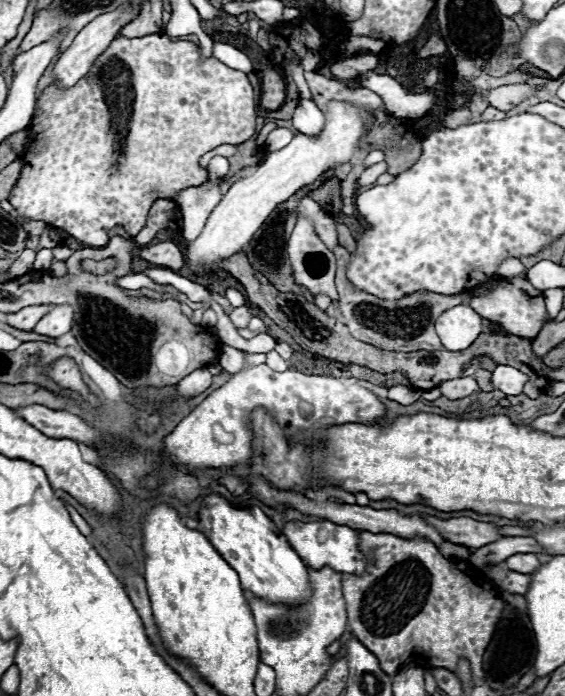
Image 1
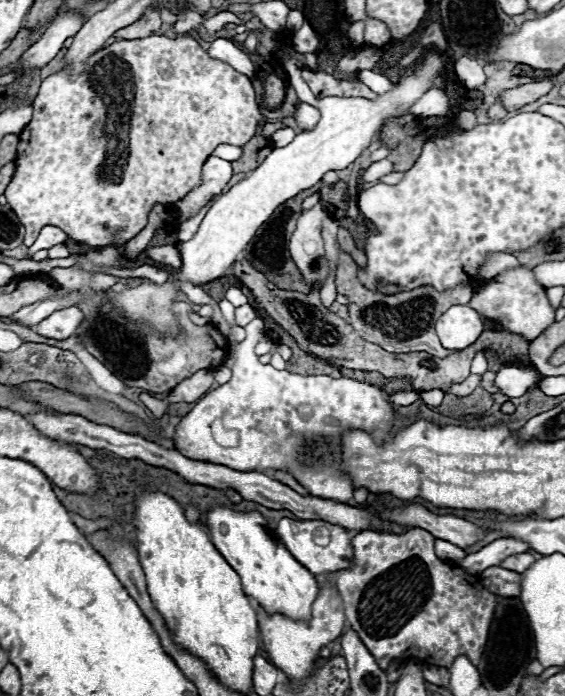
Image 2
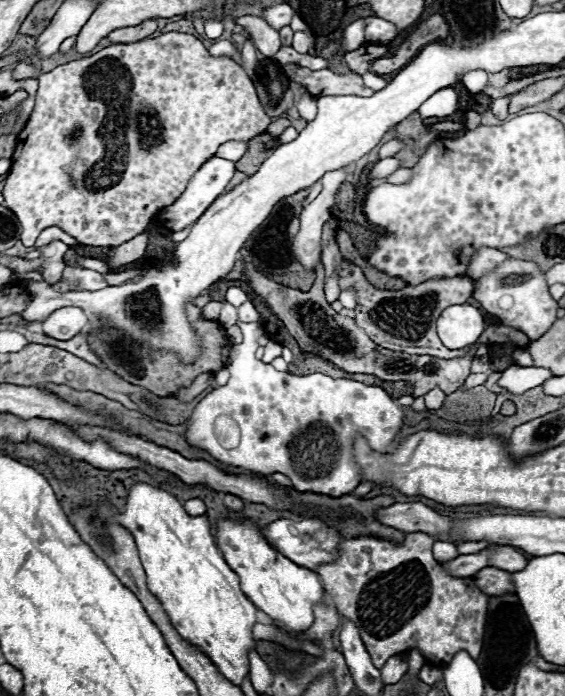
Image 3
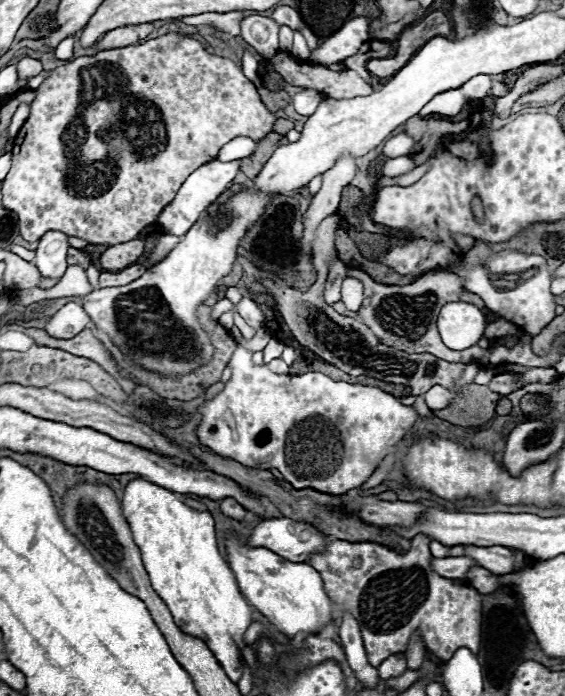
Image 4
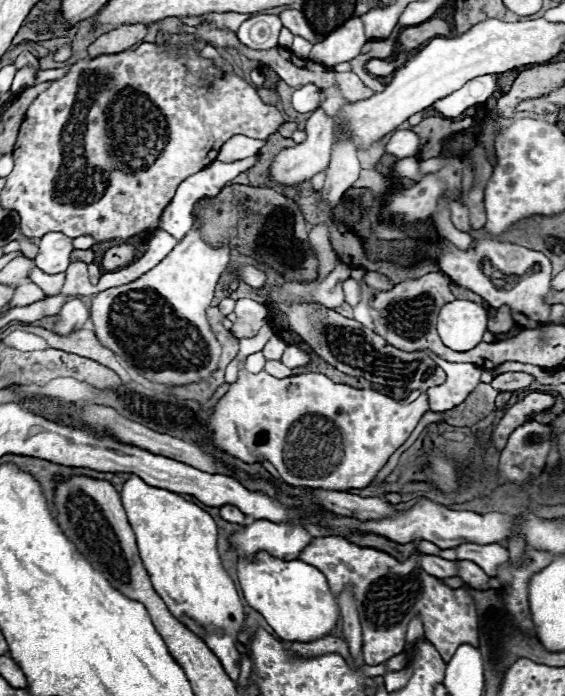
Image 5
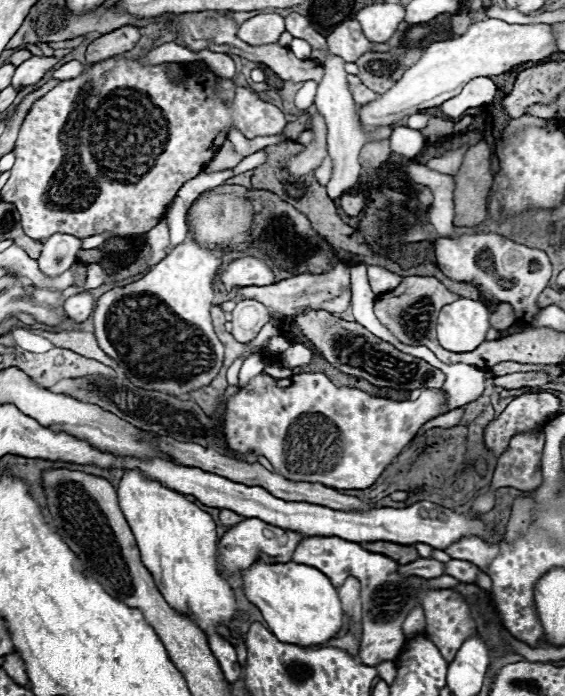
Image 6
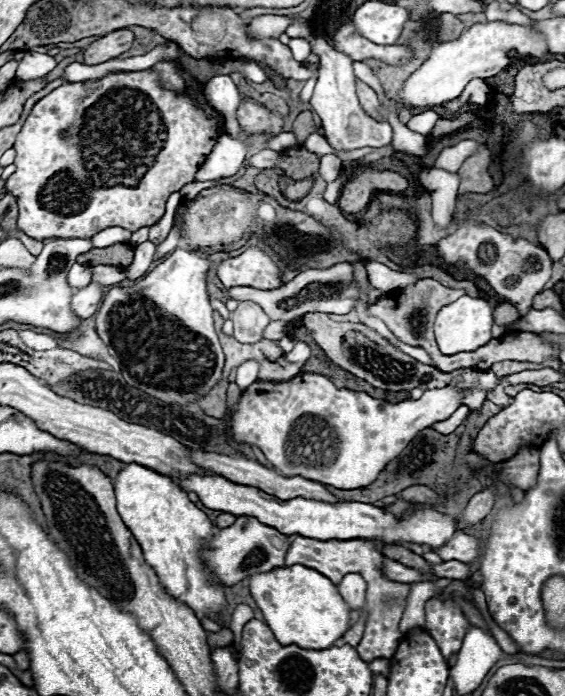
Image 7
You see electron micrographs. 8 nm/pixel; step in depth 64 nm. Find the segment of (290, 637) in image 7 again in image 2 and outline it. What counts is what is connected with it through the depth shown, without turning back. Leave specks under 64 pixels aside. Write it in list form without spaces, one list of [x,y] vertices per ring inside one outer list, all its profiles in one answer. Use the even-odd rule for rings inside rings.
[[[214,506],[206,514],[206,524],[218,552],[242,578],[246,596],[254,598],[268,614],[282,614],[296,622],[310,618],[310,606],[318,598],[320,590],[316,576],[296,562],[290,552],[272,538],[266,528],[266,520],[258,512],[242,514],[226,506]]]

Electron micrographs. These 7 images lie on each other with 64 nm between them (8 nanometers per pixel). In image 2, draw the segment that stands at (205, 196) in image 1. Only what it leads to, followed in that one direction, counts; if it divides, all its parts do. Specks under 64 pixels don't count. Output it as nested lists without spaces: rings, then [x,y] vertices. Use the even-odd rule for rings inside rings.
[[[210,204],[204,206],[194,218],[186,220],[186,222],[180,226],[180,230],[178,230],[178,240],[180,240],[180,242],[186,242],[186,240],[190,240],[190,238],[196,234],[196,230],[198,230],[198,226],[200,226],[200,222],[202,222],[202,218],[204,218],[204,214],[206,214],[208,208],[210,208]]]

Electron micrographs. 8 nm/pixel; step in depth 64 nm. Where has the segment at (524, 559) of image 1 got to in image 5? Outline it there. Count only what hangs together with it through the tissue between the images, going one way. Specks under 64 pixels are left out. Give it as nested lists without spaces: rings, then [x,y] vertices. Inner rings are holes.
[[[464,542],[454,548],[458,560],[472,560],[474,564],[482,566],[486,574],[494,576],[496,568],[508,560],[508,550],[500,544],[476,544],[476,542]]]

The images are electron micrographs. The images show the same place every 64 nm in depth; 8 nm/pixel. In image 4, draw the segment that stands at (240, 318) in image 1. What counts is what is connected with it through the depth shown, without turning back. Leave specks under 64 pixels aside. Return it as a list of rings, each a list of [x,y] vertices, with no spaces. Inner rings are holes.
[[[242,298],[238,304],[236,304],[236,312],[244,318],[244,322],[252,328],[260,328],[262,322],[264,322],[264,314],[262,310],[258,308],[258,304],[252,300],[252,298]]]

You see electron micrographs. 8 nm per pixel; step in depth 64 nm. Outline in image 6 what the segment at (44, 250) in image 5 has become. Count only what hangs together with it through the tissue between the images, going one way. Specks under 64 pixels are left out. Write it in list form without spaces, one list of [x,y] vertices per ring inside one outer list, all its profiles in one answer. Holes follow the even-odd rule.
[[[54,234],[54,236],[46,238],[42,254],[38,258],[40,272],[48,278],[60,276],[76,262],[78,250],[82,250],[82,240],[76,236]]]

